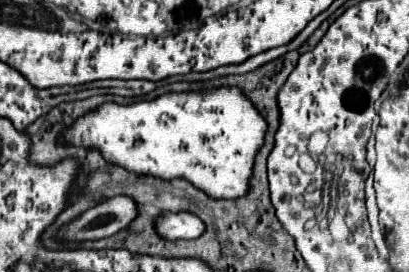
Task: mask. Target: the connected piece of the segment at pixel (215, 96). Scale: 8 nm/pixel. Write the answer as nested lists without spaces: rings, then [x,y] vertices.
[[[213,89],[207,93],[167,93],[153,101],[133,105],[105,103],[95,109],[95,113],[77,119],[73,127],[63,133],[63,141],[97,147],[107,161],[139,175],[155,175],[161,179],[183,177],[203,191],[247,191],[253,157],[263,145],[265,129],[265,119],[239,89]]]

